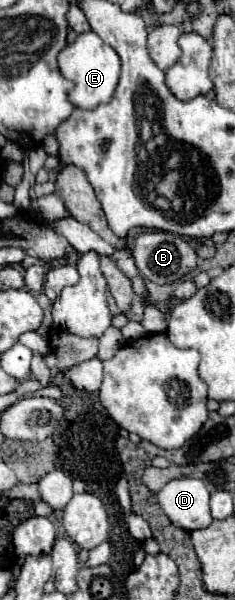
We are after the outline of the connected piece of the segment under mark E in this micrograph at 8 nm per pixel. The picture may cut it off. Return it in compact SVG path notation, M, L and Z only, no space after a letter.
M94 31L80 33L74 43L68 43L58 53L58 69L66 79L72 79L74 89L68 93L68 99L78 109L96 109L102 103L108 103L114 95L120 77L120 57L106 45Z

